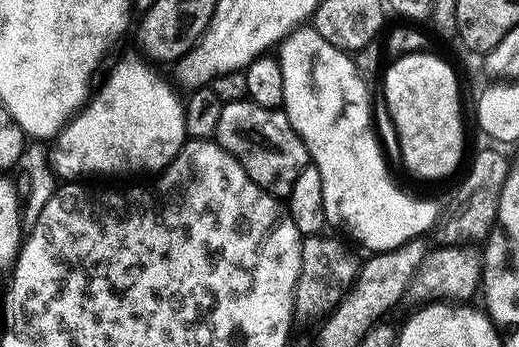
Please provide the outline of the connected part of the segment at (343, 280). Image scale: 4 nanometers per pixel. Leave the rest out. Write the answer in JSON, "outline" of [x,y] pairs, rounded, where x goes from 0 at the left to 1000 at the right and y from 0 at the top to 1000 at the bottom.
{"outline":[[[595,677],[580,697],[580,767],[568,827],[565,896],[574,928],[611,925],[634,911],[642,888],[671,844],[688,787],[696,778],[696,752],[686,741],[655,680]]]}

